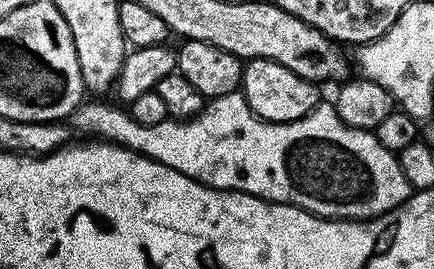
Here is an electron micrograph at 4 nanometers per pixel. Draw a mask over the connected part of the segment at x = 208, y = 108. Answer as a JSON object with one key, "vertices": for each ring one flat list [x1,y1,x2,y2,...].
{"vertices":[[234,93,224,95,218,99,208,100,205,106,201,108,201,111,193,116,192,119,179,120,170,117,159,125,147,125,146,127,141,127,139,121,131,118,128,110,122,109,120,106,117,107,112,107,109,103,93,103,90,105,89,131,93,134,90,136,96,137,98,140,106,143,116,144,119,147,128,147,131,151,137,151,140,155,146,155,148,159,159,161,163,165,167,165,171,169,175,169,179,173,183,173,187,177,199,181,203,185,214,187,217,191,242,191,260,199,269,199,272,203,290,203,296,207,302,207,303,210,311,212,312,215,319,215,323,219,360,219,362,221,379,217,383,213,395,209,400,203,406,203,411,194,409,182,407,181,407,177,403,177,403,169,399,165,397,155,394,152,383,149,383,145,379,145,374,132,360,131,354,127,348,127,339,117,337,108,332,102,322,101,318,103,316,109,311,113,307,113,302,119,296,119,290,123,269,123,266,119,257,118,257,115,247,105,244,95]]}

